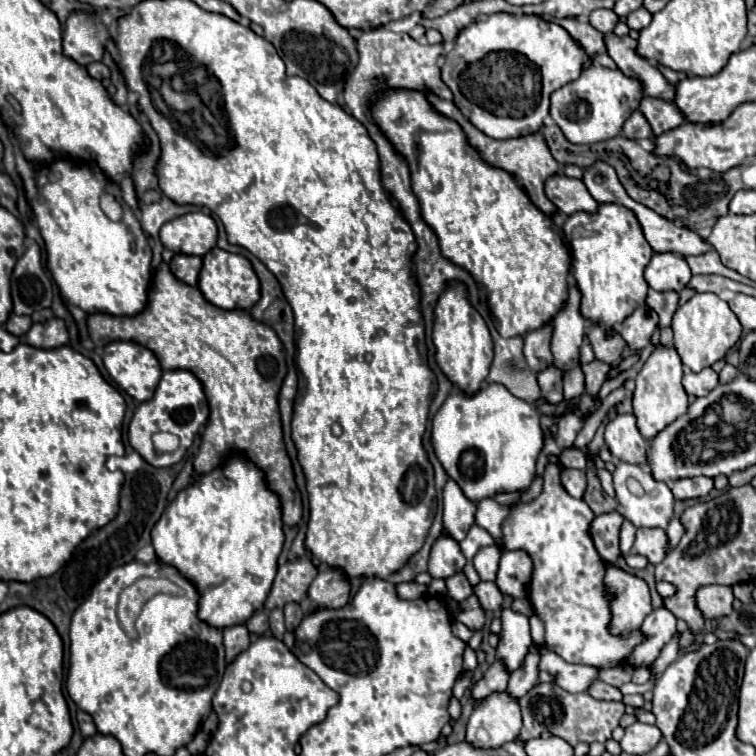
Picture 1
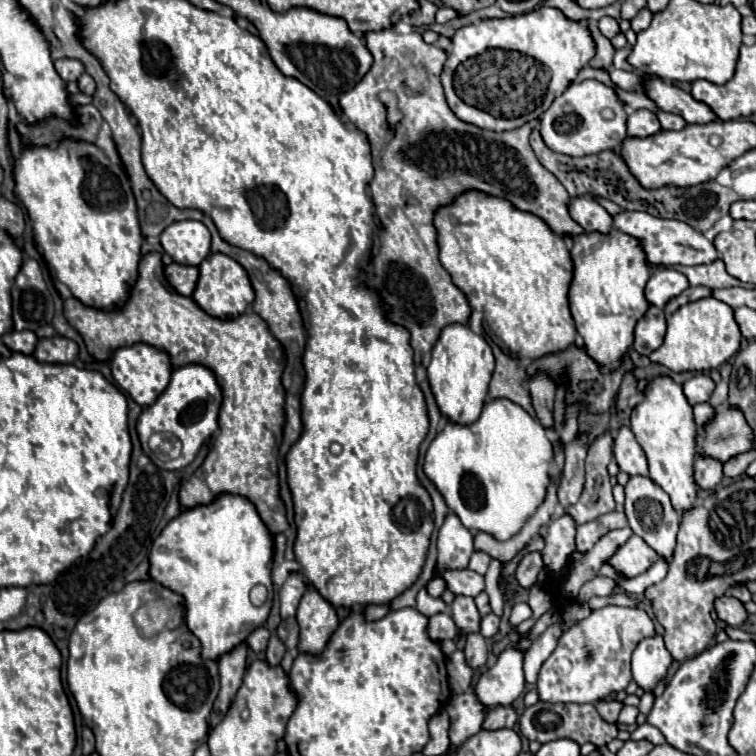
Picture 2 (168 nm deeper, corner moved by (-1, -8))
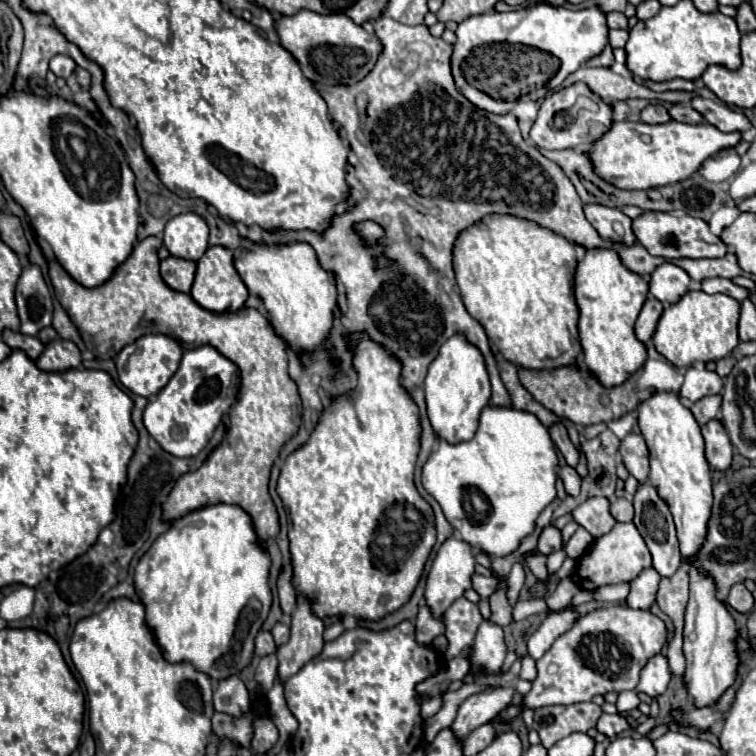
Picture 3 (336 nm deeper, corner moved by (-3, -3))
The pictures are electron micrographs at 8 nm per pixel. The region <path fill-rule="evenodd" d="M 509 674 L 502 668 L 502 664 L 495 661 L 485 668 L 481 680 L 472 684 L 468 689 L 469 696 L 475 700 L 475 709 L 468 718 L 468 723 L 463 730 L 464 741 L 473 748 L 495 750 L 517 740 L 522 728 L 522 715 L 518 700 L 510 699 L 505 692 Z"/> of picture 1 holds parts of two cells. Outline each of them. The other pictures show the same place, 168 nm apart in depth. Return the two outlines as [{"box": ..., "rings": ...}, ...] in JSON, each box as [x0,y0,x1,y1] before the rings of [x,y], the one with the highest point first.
[{"box":[468,661,509,705],"rings":[[[495,661],[491,666],[485,668],[481,680],[472,684],[468,689],[469,696],[475,700],[475,705],[481,704],[485,698],[495,693],[503,693],[507,688],[509,674],[502,668],[502,664]]]},{"box":[463,692,522,750],"rings":[[[507,692],[495,693],[475,705],[463,730],[464,741],[473,748],[495,750],[517,740],[522,728],[522,715],[518,700],[510,699]]]}]

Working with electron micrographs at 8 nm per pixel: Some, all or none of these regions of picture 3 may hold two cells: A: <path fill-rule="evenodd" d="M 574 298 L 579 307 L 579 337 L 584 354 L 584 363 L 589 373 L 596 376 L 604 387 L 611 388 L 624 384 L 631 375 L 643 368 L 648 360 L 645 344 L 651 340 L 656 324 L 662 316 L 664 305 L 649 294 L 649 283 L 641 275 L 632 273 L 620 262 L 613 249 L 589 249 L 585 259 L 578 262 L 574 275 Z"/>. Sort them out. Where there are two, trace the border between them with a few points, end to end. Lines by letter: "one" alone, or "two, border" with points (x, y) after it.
A: two, border (649, 294), (643, 302), (634, 323), (635, 335), (645, 343)

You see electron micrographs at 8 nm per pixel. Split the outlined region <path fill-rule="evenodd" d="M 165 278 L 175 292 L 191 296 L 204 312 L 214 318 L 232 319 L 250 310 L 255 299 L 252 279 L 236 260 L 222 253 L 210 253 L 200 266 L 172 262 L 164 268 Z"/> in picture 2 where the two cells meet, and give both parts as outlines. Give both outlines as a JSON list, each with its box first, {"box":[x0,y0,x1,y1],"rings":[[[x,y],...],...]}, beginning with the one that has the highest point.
[{"box":[192,253,255,319],"rings":[[[210,253],[197,268],[200,277],[198,277],[192,298],[204,312],[214,318],[232,319],[252,308],[255,299],[252,279],[236,260],[226,254]]]},{"box":[164,262,200,296],"rings":[[[172,262],[164,268],[165,278],[175,292],[182,294],[182,296],[191,296],[198,283],[200,277],[197,266],[187,266]]]}]

